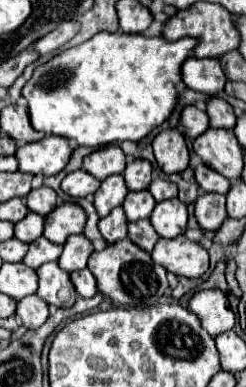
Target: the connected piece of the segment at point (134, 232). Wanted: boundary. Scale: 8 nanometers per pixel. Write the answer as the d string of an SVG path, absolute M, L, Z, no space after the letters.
M145 218L139 222L129 222L129 240L135 242L139 248L151 252L155 242L159 240L159 234L153 230L151 222Z

